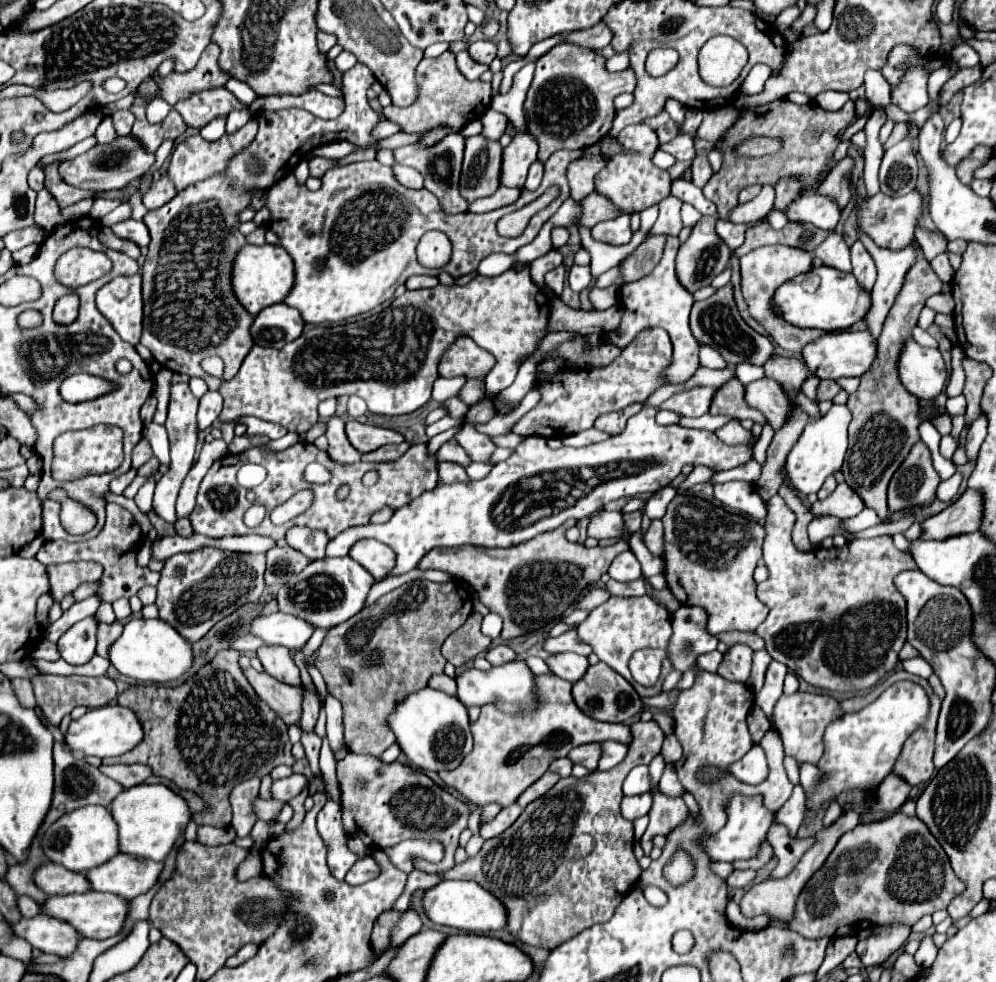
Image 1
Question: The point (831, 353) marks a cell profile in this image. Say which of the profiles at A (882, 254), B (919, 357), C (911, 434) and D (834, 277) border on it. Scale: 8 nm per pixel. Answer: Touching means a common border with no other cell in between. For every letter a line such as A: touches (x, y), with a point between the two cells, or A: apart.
A: touches (872, 334)
B: apart
C: touches (873, 360)
D: touches (838, 330)

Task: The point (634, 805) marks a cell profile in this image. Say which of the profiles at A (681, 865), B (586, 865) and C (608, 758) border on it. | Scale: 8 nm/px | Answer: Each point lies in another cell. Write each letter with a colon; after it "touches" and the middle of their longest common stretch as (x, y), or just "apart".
A: apart
B: touches (620, 811)
C: apart

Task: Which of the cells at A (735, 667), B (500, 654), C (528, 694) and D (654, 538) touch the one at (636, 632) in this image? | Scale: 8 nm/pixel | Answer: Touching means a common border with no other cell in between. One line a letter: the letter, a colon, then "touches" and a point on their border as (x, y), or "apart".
A: apart
B: apart
C: apart
D: apart

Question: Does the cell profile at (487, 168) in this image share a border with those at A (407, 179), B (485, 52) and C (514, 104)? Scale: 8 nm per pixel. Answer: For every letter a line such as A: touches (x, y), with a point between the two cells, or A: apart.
A: apart
B: apart
C: apart

